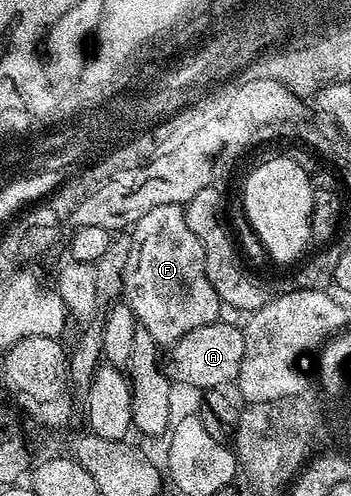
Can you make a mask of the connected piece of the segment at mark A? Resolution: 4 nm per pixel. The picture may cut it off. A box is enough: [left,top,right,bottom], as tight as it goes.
[170,319,245,391]

